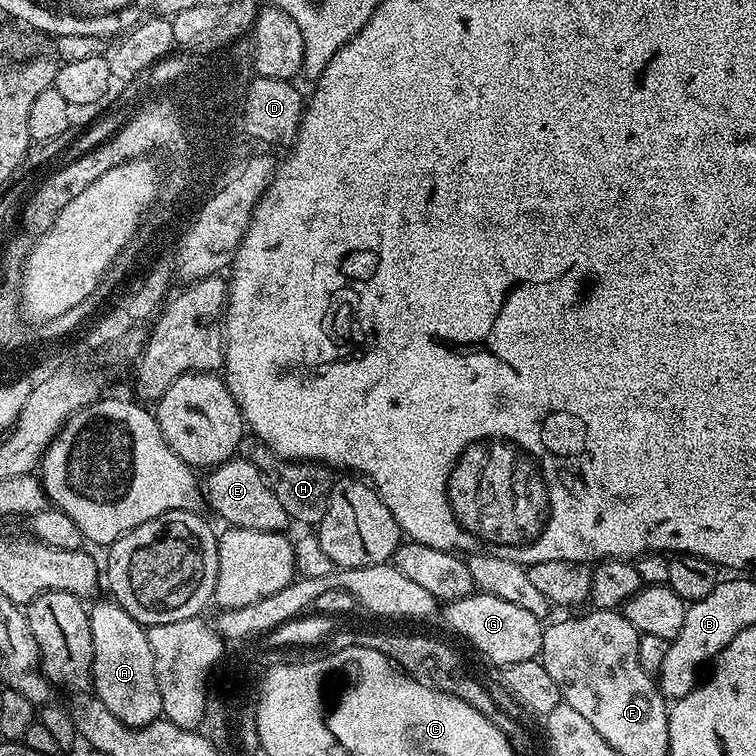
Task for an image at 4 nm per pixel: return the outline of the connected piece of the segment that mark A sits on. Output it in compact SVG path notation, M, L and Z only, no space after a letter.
M106 598L91 605L89 620L91 641L94 643L91 685L95 697L124 725L144 728L152 724L163 712L154 674L153 650L145 627L130 618L120 604Z

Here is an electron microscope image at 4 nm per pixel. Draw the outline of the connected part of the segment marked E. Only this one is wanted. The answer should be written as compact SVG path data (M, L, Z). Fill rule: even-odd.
M233 458L207 473L208 481L203 481L202 492L209 504L233 528L249 528L263 532L284 532L290 521L282 502L274 498L274 490L264 481L264 475L249 460Z

